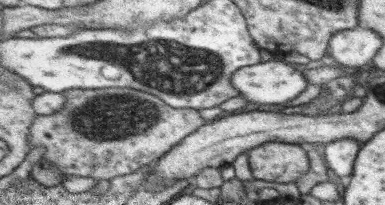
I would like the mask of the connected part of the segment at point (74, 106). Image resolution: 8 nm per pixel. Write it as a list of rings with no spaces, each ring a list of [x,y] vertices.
[[[132,88],[68,90],[63,94],[67,101],[64,109],[54,115],[38,114],[31,128],[29,141],[34,148],[45,148],[44,156],[53,161],[64,175],[109,181],[130,175],[164,157],[164,154],[179,143],[185,142],[191,134],[207,123],[198,110],[172,108],[157,95]]]

